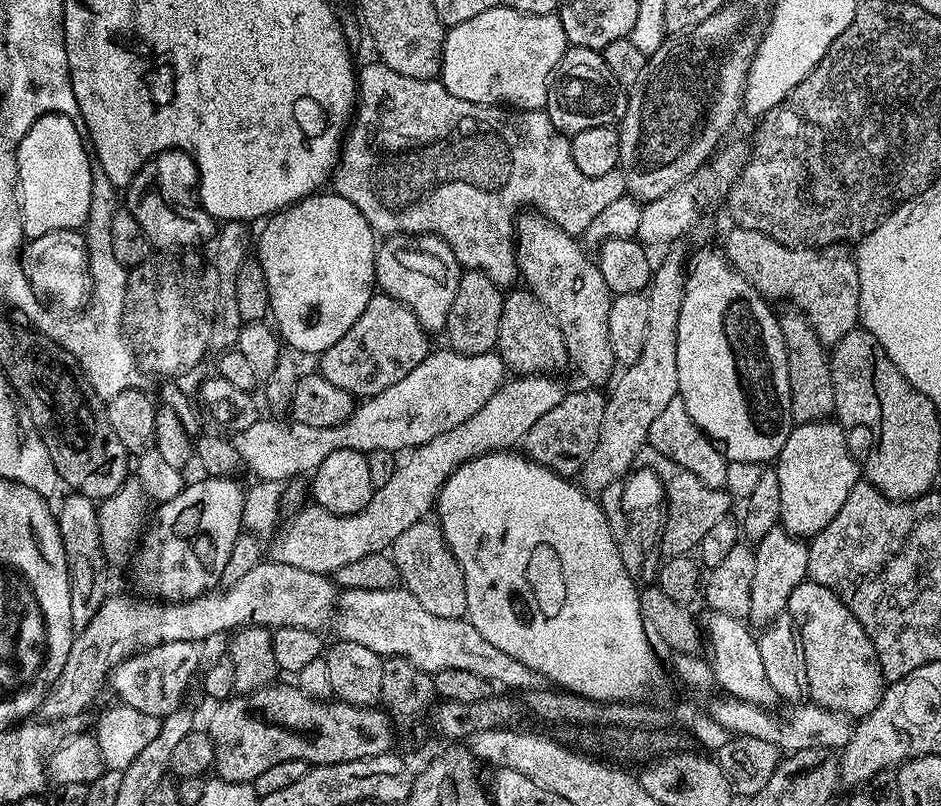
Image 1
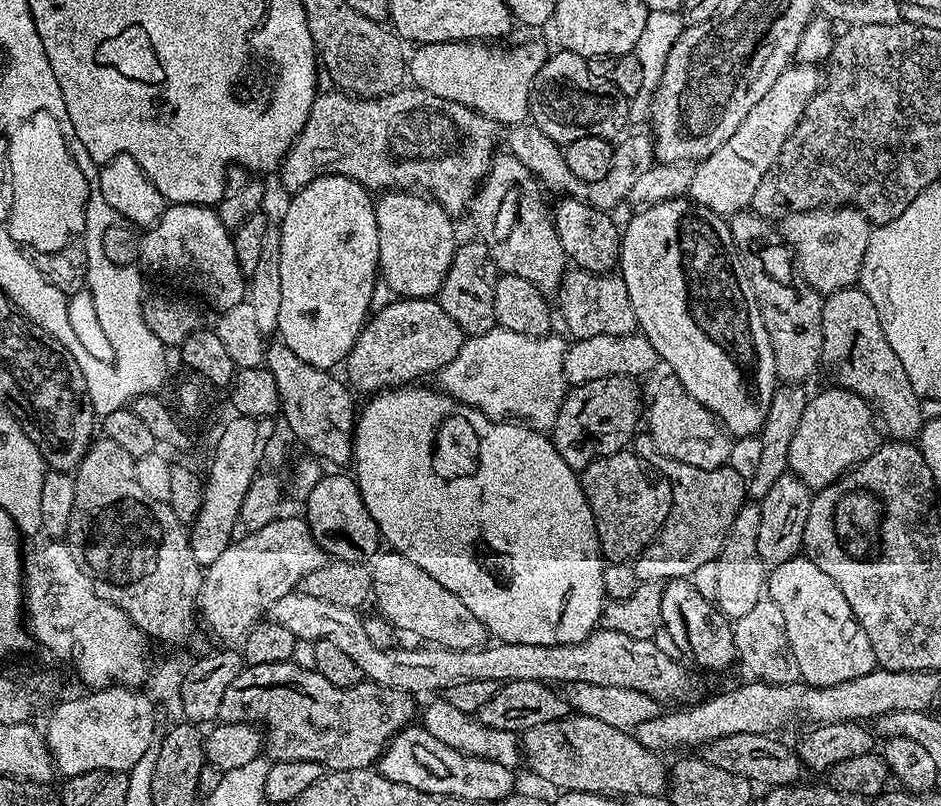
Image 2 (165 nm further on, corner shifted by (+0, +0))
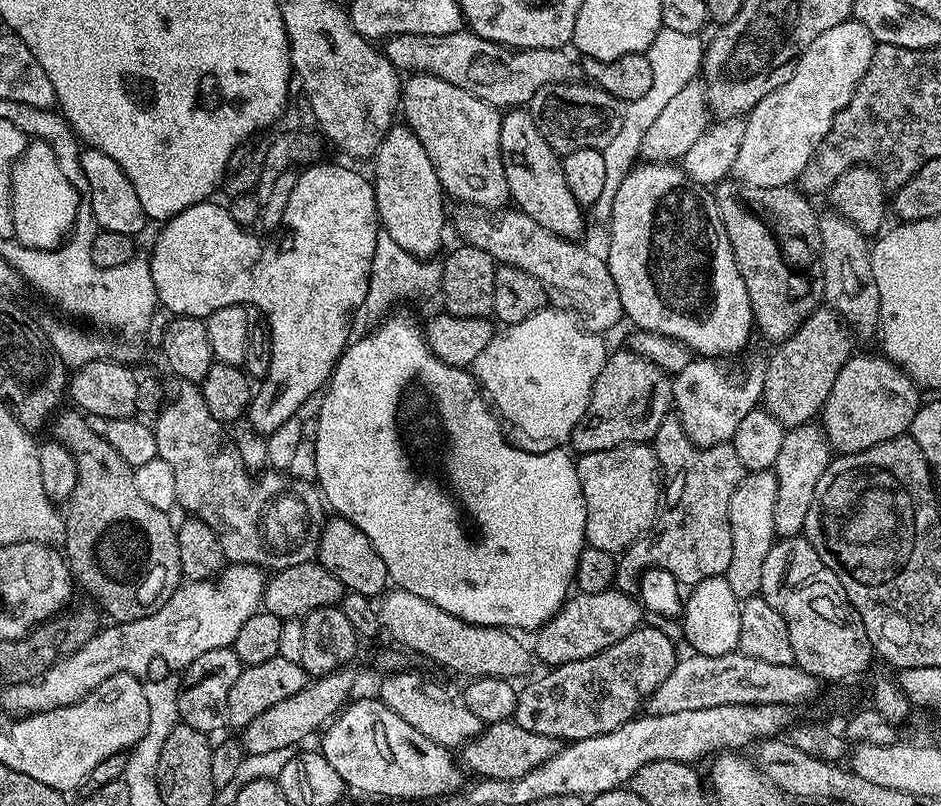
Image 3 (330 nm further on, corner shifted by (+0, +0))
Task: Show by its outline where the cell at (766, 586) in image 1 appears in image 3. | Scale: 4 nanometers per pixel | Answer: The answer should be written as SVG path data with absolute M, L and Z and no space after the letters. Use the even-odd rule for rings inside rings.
M811 422L785 431L782 450L778 450L774 469L778 482L778 499L774 502L774 530L777 537L799 536L803 533L810 502L814 502L818 478L826 474L826 466L833 456L832 449L828 447L828 439L824 437L824 429L819 423Z

